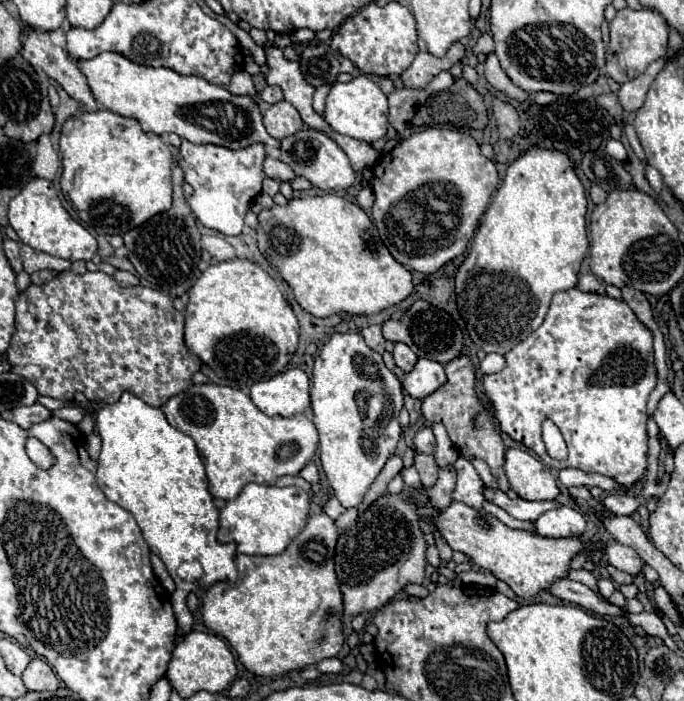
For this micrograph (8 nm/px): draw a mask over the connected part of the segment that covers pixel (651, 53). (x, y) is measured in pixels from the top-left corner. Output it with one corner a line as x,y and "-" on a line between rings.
618,10
616,18
610,22
610,44
606,54
606,72
618,84
624,84
636,76
640,76
648,64
666,54
668,28
664,18
654,10

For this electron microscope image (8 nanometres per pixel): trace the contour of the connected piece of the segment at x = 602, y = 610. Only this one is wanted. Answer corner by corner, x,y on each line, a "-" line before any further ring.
562,578
562,582
554,582
554,586
550,588
550,592
554,596
558,596
560,600
564,602
572,602
576,606
582,606
594,614
602,614
602,616
624,616
624,610
614,606
612,602
608,600
602,600
594,590
590,590
588,586
580,584
580,582
574,582
574,580
568,580
568,578

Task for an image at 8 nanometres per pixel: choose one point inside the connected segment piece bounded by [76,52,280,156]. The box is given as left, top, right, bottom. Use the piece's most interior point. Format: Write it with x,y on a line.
163,101

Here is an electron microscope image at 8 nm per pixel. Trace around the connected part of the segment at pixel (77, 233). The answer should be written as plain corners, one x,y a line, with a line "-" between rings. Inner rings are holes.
32,178
20,190
20,194
10,200
8,220
10,220
10,226
18,232
22,244
34,246
34,250
42,250
42,252
54,254
58,258
88,262
98,250
96,238
66,212
66,208
62,206
62,202
58,198
58,192
50,180

